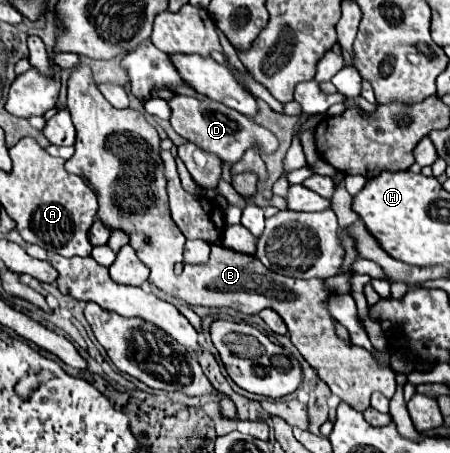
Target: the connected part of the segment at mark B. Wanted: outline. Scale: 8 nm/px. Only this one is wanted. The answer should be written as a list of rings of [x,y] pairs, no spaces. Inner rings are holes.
[[[87,65],[75,67],[67,85],[67,109],[71,111],[77,129],[75,153],[65,161],[65,171],[81,175],[99,199],[97,217],[111,229],[121,229],[129,235],[137,257],[149,267],[149,281],[163,293],[201,307],[231,307],[245,315],[259,313],[265,307],[275,309],[287,329],[293,345],[313,365],[319,377],[331,391],[357,411],[369,407],[375,391],[387,399],[395,395],[395,371],[379,365],[369,351],[347,345],[335,335],[333,317],[323,301],[327,291],[321,279],[291,279],[269,271],[255,255],[231,251],[227,247],[213,247],[211,259],[203,265],[189,265],[183,261],[185,235],[169,217],[169,197],[165,181],[165,165],[159,155],[159,135],[145,117],[135,109],[115,109],[91,81]]]

